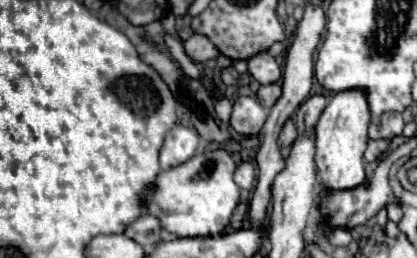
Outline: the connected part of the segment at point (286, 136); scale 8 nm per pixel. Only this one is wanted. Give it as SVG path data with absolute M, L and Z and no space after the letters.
M286 120L286 124L282 126L282 132L278 136L278 144L280 146L290 146L298 136L298 130L296 130L296 124L292 120Z

